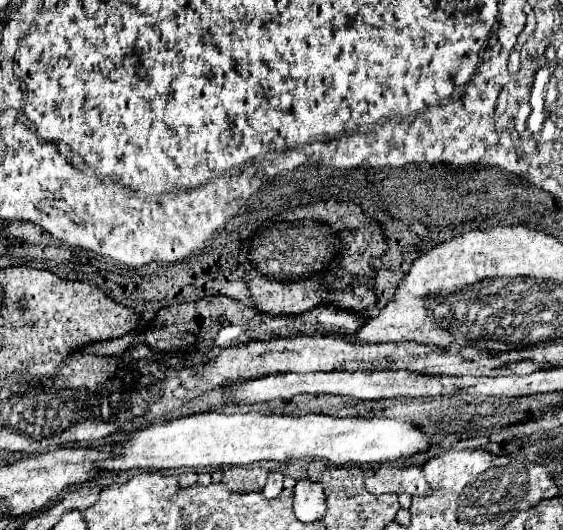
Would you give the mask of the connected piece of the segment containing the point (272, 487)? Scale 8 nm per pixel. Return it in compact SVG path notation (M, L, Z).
M273 471L269 473L269 481L265 485L265 491L261 491L265 497L277 497L283 491L283 473Z

